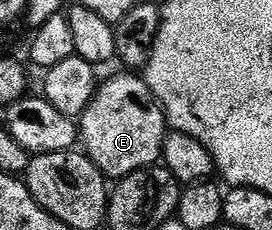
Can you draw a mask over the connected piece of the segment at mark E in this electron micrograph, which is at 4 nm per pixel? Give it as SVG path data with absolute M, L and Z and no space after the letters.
M124 70L121 76L112 76L108 81L97 87L90 106L78 117L78 140L83 151L99 166L105 177L119 182L129 172L136 172L140 168L153 167L161 159L164 151L166 135L166 117L164 109L156 103L155 96L148 91L148 84L143 75L133 74Z

